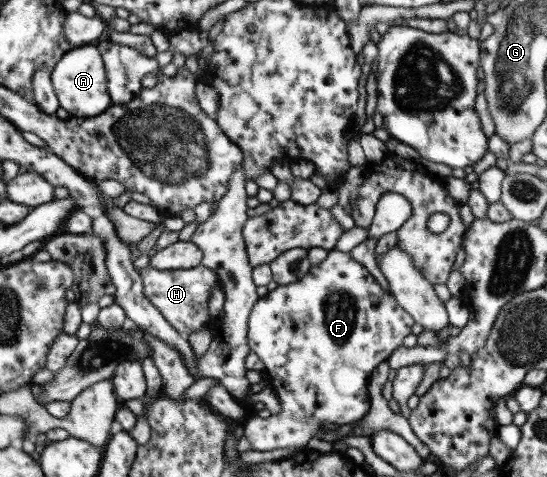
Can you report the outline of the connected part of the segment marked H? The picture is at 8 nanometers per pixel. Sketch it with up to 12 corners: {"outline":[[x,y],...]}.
{"outline":[[201,264],[147,265],[146,300],[177,333],[210,323],[209,289],[221,286]]}

